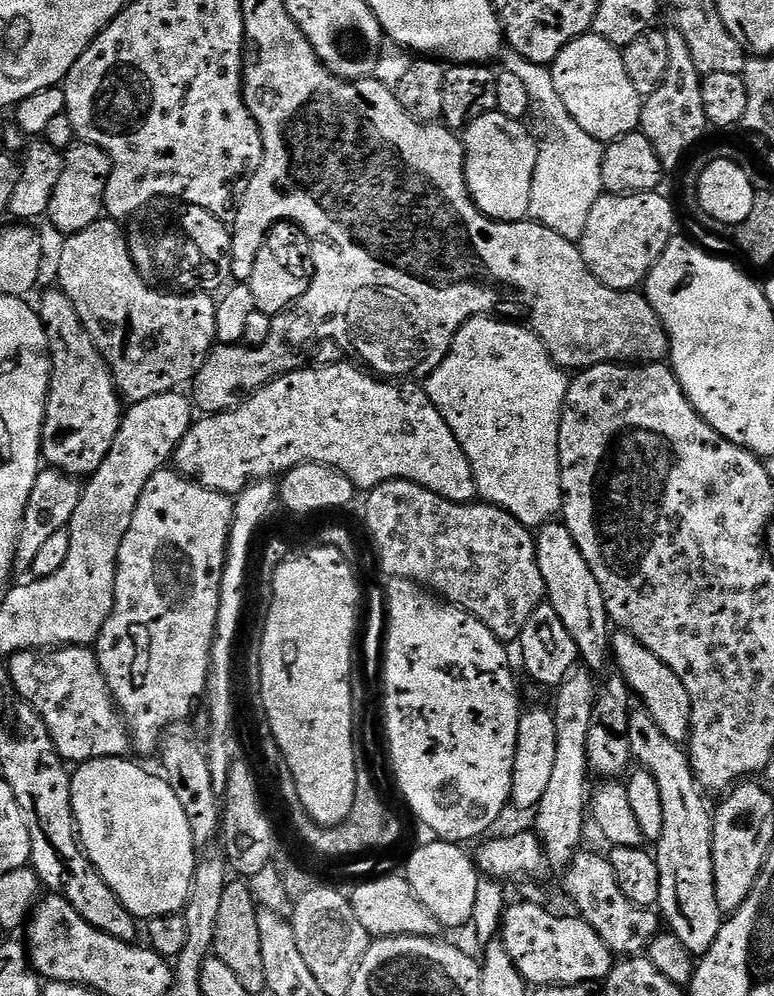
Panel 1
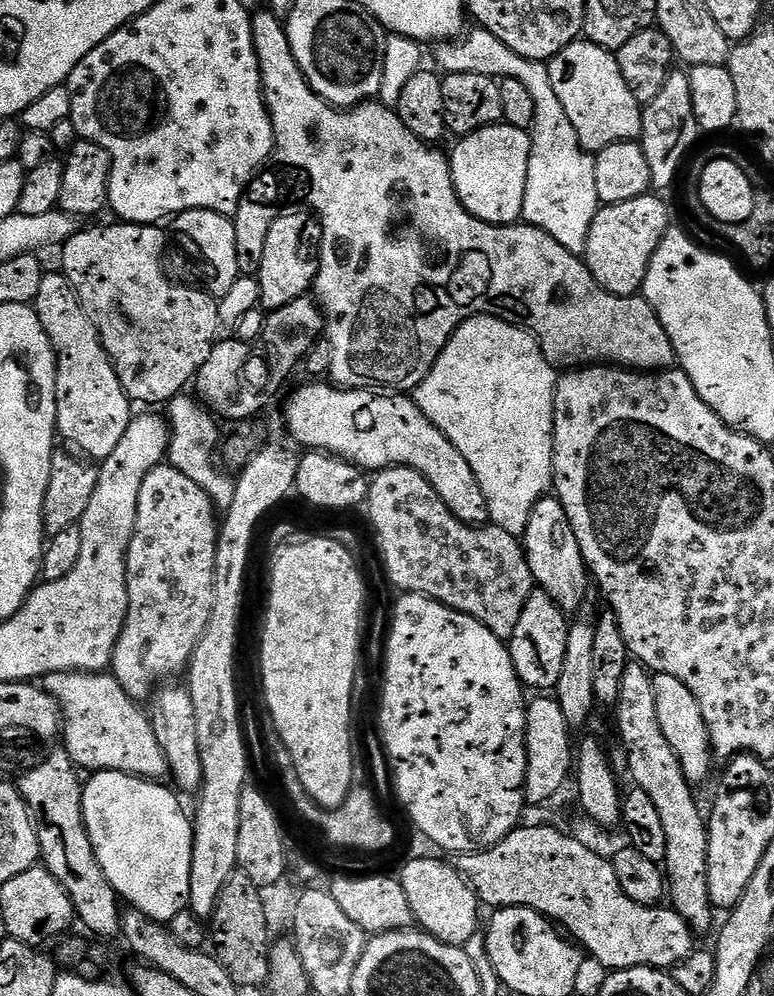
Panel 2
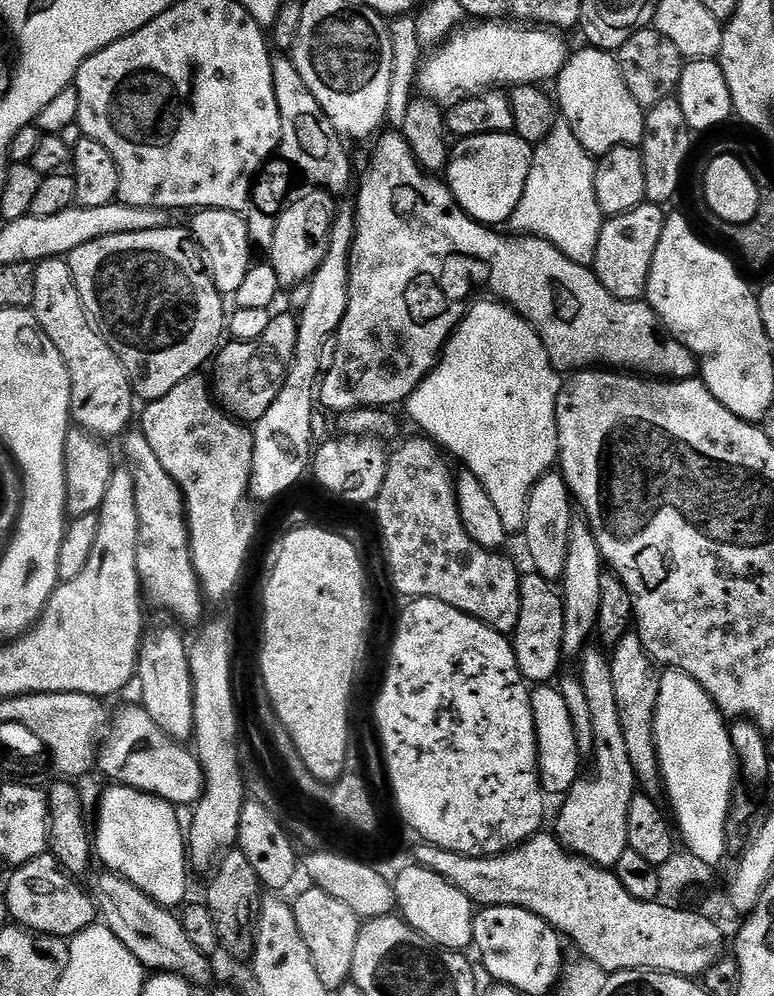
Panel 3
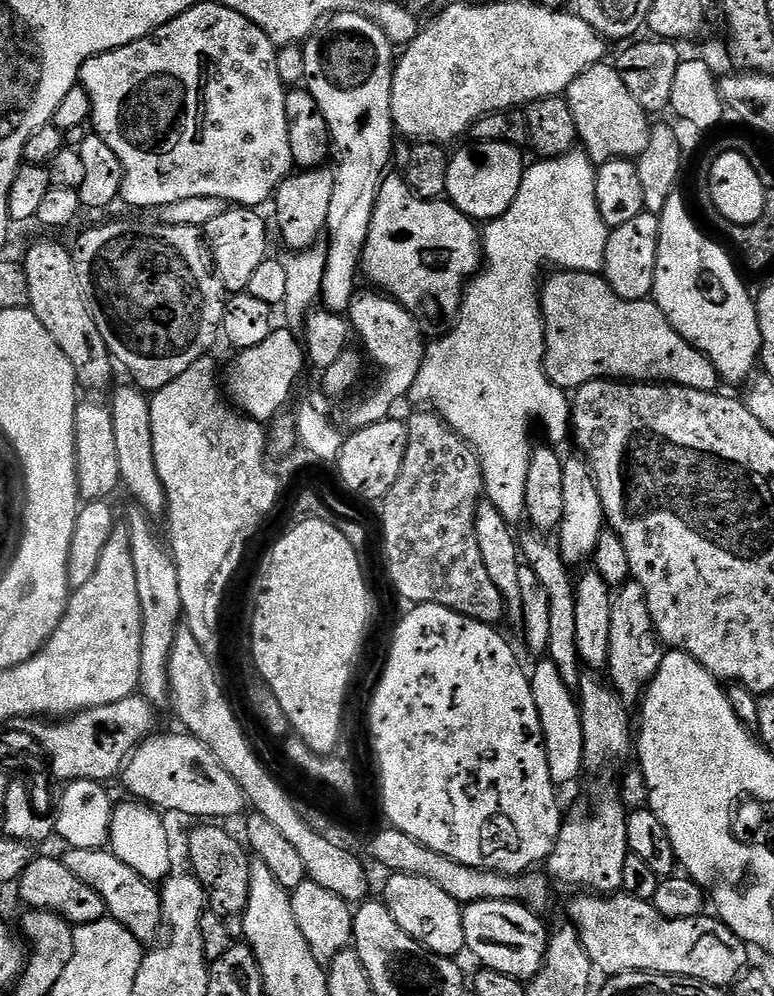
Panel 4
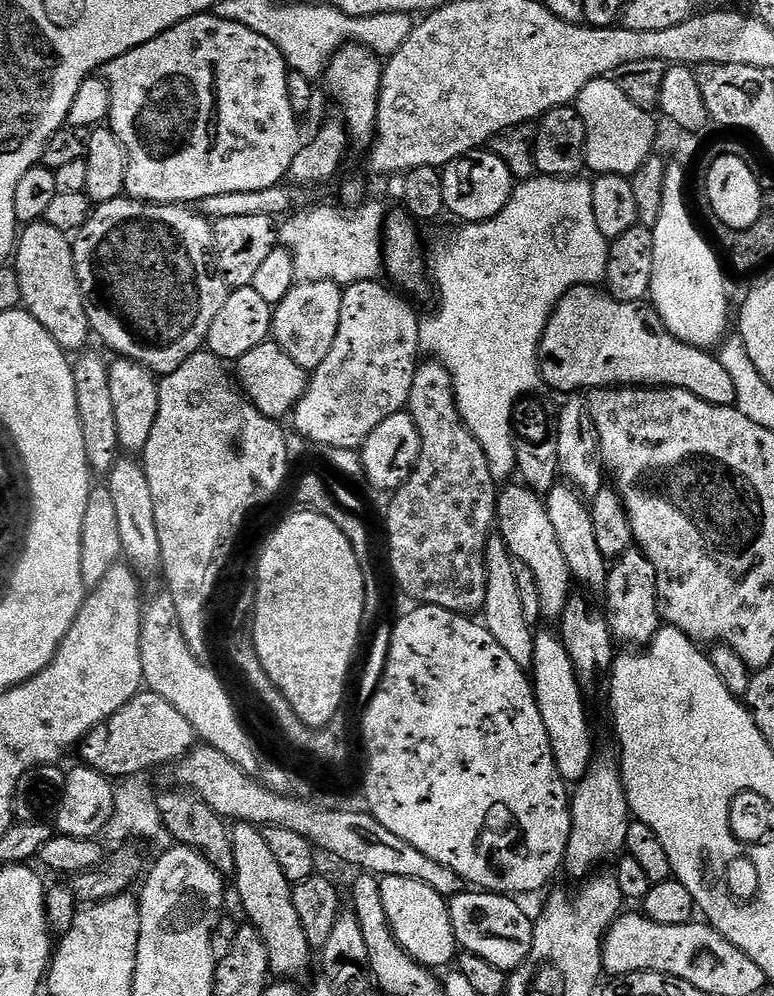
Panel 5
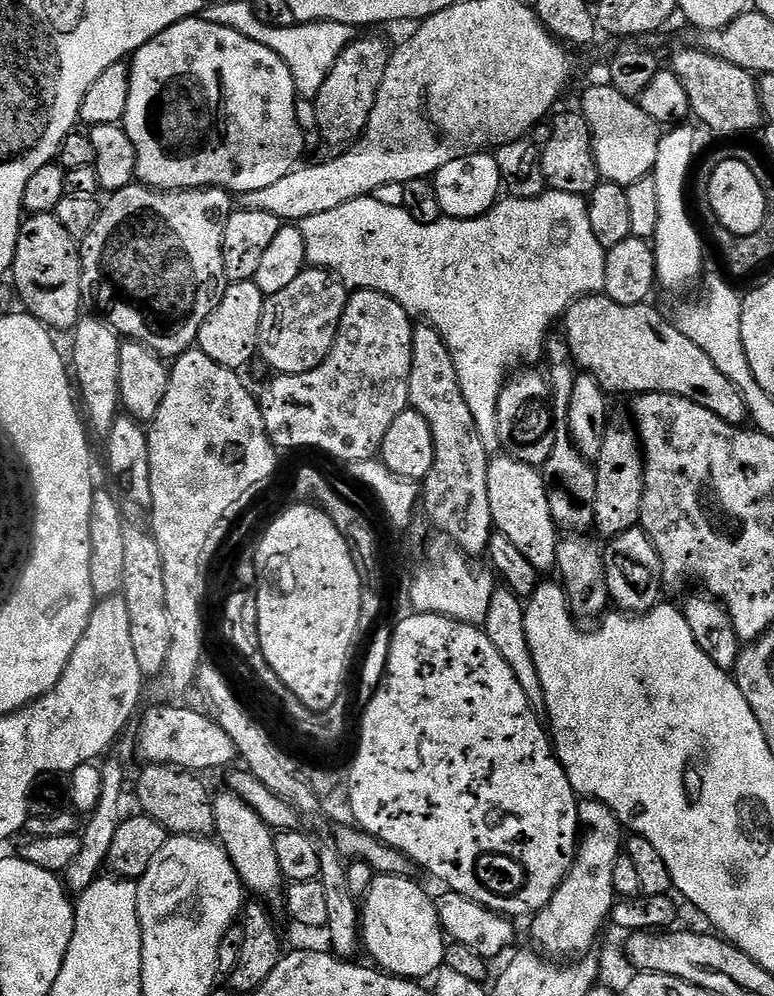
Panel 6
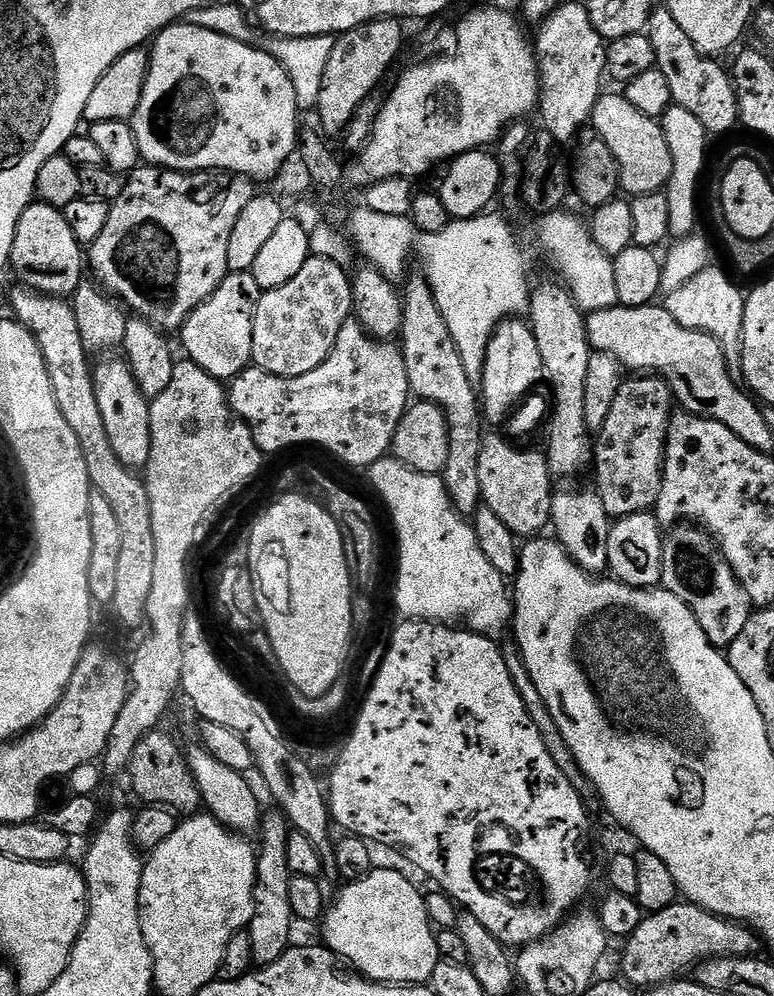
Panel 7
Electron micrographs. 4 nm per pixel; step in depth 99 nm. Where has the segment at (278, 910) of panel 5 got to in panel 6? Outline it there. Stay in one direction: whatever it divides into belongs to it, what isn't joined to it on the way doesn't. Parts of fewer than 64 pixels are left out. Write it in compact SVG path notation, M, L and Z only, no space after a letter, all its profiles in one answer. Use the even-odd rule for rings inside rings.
M221 790L220 793L217 791L212 797L212 805L216 827L215 839L230 858L234 870L238 870L245 889L251 895L252 892L256 895L253 897L263 898L265 901L279 901L286 881L278 870L278 858L274 851L274 838L276 837L274 829L266 826L266 822L262 822L262 818L258 818L258 814L250 806L246 806L246 802L242 802L242 798L238 798L227 790Z

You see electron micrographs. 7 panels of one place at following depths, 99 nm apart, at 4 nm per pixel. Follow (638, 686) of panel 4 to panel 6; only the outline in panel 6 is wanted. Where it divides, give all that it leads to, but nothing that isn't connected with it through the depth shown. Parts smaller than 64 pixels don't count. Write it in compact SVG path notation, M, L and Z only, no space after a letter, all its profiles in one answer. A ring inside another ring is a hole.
M637 526L626 530L626 534L611 537L604 548L604 565L612 604L617 609L629 614L643 614L651 612L661 603L663 596L660 595L663 594L664 588L666 589L662 562L654 542L650 542L643 528Z

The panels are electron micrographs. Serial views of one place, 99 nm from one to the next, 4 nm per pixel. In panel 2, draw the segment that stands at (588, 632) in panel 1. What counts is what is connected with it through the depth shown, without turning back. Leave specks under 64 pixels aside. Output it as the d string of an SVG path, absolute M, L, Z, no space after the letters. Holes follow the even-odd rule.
M547 496L536 503L530 513L530 522L522 537L527 564L530 566L533 583L547 594L565 615L578 611L590 588L590 573L582 558L581 547L574 536L565 510L554 496Z

